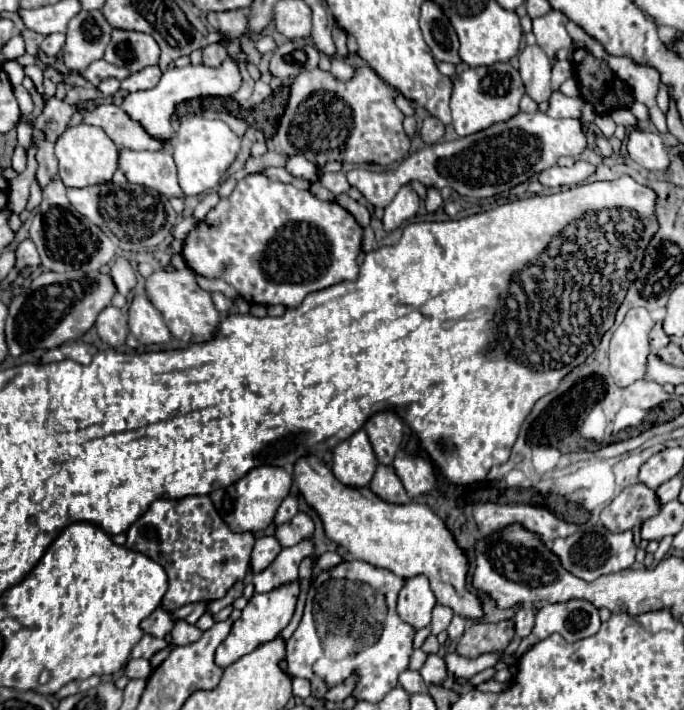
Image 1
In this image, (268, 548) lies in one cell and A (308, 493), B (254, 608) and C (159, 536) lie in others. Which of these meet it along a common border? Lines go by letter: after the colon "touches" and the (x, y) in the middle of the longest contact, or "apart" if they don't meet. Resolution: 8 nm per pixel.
A: apart
B: apart
C: touches (250, 554)

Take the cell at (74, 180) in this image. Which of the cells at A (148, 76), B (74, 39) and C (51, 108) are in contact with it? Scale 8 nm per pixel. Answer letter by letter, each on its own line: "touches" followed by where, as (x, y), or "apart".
A: apart
B: apart
C: touches (60, 135)

